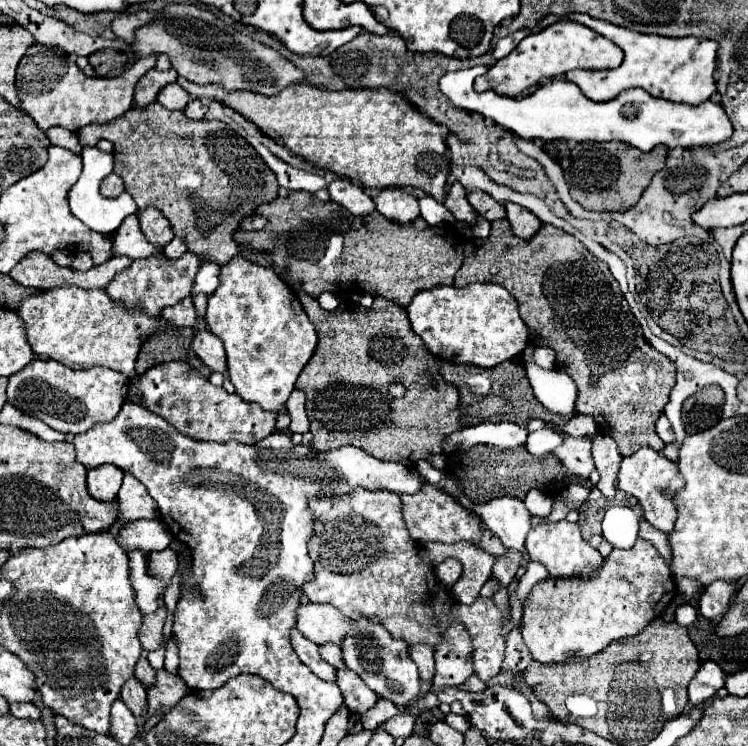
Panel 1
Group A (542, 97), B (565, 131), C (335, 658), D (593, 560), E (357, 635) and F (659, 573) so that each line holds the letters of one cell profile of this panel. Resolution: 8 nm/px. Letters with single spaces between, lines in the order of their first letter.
A B
C
D
E
F

